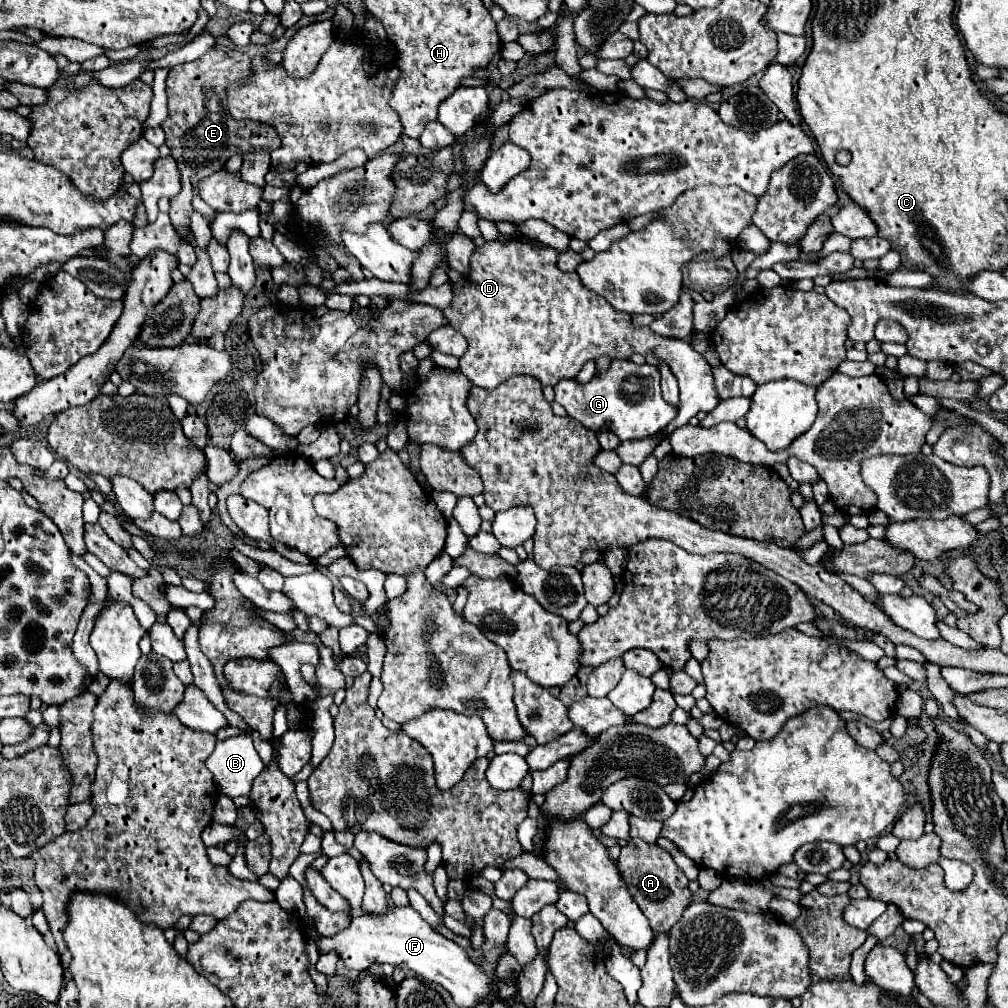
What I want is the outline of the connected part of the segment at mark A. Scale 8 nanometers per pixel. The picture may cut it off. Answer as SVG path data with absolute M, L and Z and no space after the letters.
M628 839L628 843L620 849L620 857L616 859L618 871L626 883L626 889L642 909L642 913L650 921L650 929L654 933L668 933L672 925L682 917L684 909L690 905L690 889L688 879L672 861L672 855L662 849L658 843L646 843L642 839Z

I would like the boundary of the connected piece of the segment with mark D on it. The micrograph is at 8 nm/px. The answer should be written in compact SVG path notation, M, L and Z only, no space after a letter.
M516 235L506 241L486 241L482 247L474 249L470 257L470 271L464 275L464 279L468 281L468 285L454 285L454 299L444 309L444 315L448 317L450 327L458 329L468 339L468 351L464 357L460 357L460 371L468 375L470 381L478 387L494 389L514 375L530 375L536 377L542 387L554 387L558 379L574 379L586 361L596 361L602 355L608 355L610 359L630 359L634 353L640 353L644 357L652 353L670 367L680 385L678 415L668 423L668 427L664 427L650 439L620 443L616 453L626 465L640 467L642 461L652 455L654 447L676 427L686 425L698 411L712 411L720 401L718 393L714 391L712 367L698 351L692 349L686 339L670 339L656 335L650 327L634 327L630 315L614 311L610 303L606 303L606 299L582 285L576 273L562 273L558 269L558 251L552 247L532 245L524 235Z

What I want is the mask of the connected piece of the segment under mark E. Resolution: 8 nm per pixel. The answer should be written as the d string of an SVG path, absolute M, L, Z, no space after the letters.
M216 49L206 51L200 59L176 65L166 79L168 95L168 117L162 123L166 133L166 145L172 151L172 157L178 161L182 173L182 191L170 199L170 219L178 235L186 241L184 229L190 225L192 197L198 193L198 183L220 171L232 155L248 155L256 151L274 151L280 147L278 133L274 127L258 121L236 121L228 111L226 89L232 83L248 79L252 73L252 61L242 51L232 51L224 55Z

